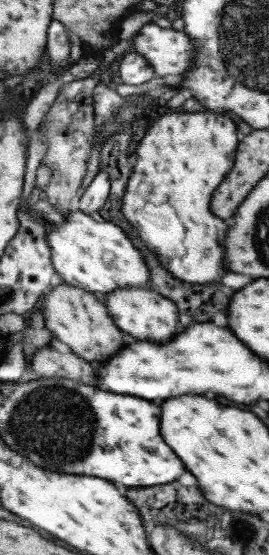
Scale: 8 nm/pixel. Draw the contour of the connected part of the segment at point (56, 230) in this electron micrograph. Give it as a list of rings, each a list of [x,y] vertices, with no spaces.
[[[80,210],[68,212],[62,220],[54,217],[50,220],[54,228],[47,234],[47,239],[59,281],[101,296],[116,291],[116,288],[149,287],[150,271],[144,258],[114,222]]]

